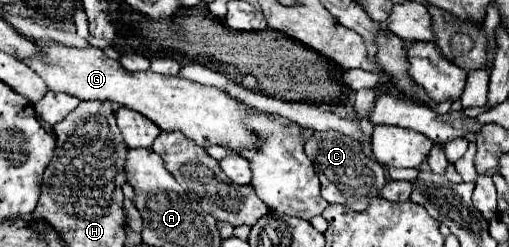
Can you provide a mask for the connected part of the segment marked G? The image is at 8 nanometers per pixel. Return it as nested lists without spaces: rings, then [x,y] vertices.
[[[32,36],[30,38],[40,52],[44,52],[42,56],[32,56],[32,58],[18,58],[20,62],[24,62],[28,68],[32,68],[36,74],[40,74],[40,78],[46,82],[46,86],[52,92],[68,92],[80,100],[110,100],[116,102],[120,106],[126,106],[130,110],[136,110],[140,114],[144,114],[148,120],[152,120],[160,130],[168,130],[168,132],[182,132],[186,138],[194,140],[198,146],[228,146],[234,152],[240,152],[244,148],[252,148],[256,146],[256,138],[250,136],[248,130],[244,130],[244,118],[246,112],[244,108],[248,108],[242,102],[236,102],[234,98],[230,98],[228,94],[220,92],[218,88],[212,86],[202,86],[198,82],[186,80],[184,76],[166,76],[166,74],[156,74],[152,70],[144,70],[144,72],[130,72],[124,70],[120,66],[118,60],[108,58],[102,50],[98,48],[72,48],[72,46],[62,46],[60,42],[54,40],[38,40]]]

